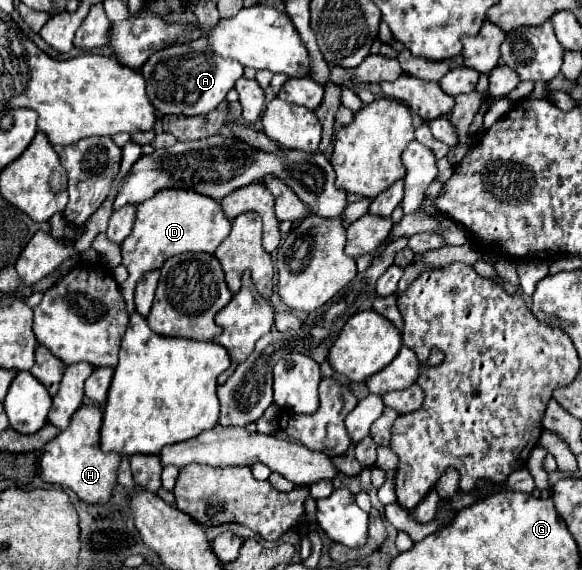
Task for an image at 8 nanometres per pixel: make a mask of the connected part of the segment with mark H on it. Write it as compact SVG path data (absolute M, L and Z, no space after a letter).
M81 405L71 419L71 425L45 445L41 457L41 479L45 483L61 485L77 493L83 503L107 503L117 485L117 469L121 463L119 453L103 453L99 447L99 427L103 411L97 405Z

